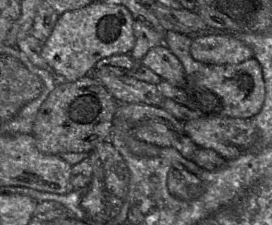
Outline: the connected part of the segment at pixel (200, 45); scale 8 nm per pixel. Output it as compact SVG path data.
M227 35L198 37L190 47L192 57L205 64L239 64L254 57L253 50Z

